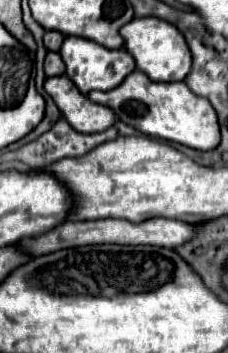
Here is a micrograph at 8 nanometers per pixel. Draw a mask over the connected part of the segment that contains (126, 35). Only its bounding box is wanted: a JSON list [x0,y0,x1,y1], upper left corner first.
[121,18,191,82]

